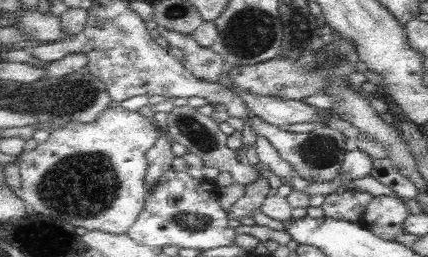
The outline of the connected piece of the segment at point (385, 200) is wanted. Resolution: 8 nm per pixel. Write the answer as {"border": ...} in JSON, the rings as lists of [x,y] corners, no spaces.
{"border":[[[379,195],[372,197],[359,222],[377,237],[385,241],[396,241],[398,235],[405,233],[403,227],[409,214],[406,205],[396,197]]]}

